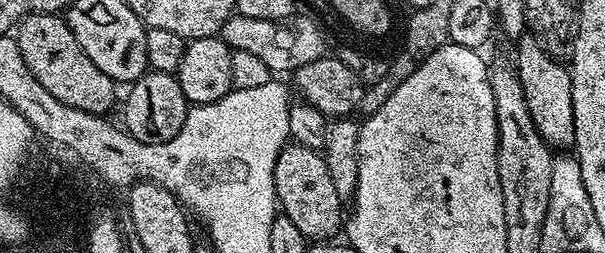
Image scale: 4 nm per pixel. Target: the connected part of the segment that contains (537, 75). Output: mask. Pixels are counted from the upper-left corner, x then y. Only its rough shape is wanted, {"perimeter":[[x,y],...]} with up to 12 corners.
{"perimeter":[[534,36],[513,65],[537,132],[574,147],[571,72]]}

